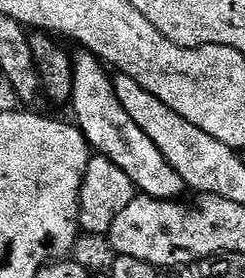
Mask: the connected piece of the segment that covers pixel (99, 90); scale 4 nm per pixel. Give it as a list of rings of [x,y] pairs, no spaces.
[[[79,50],[77,54],[72,59],[74,64],[74,88],[70,98],[72,108],[74,107],[72,119],[84,133],[91,148],[108,161],[112,161],[112,165],[124,169],[124,173],[141,194],[153,199],[181,200],[182,191],[187,190],[186,182],[182,180],[180,173],[176,173],[176,169],[172,169],[172,165],[168,165],[164,153],[160,153],[160,149],[152,145],[152,141],[136,125],[136,121],[132,121],[128,113],[124,113],[114,92],[111,72],[91,51]]]

